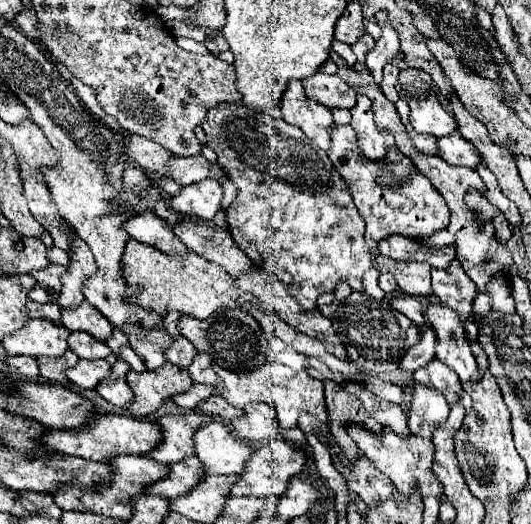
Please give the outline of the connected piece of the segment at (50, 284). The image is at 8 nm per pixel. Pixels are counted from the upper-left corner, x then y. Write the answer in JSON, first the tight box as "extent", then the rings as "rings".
{"extent":[29,265,65,303],"rings":[[[49,265],[41,271],[31,271],[29,275],[35,277],[35,301],[37,303],[49,303],[53,297],[61,291],[61,275],[65,273],[65,267],[61,265]]]}

